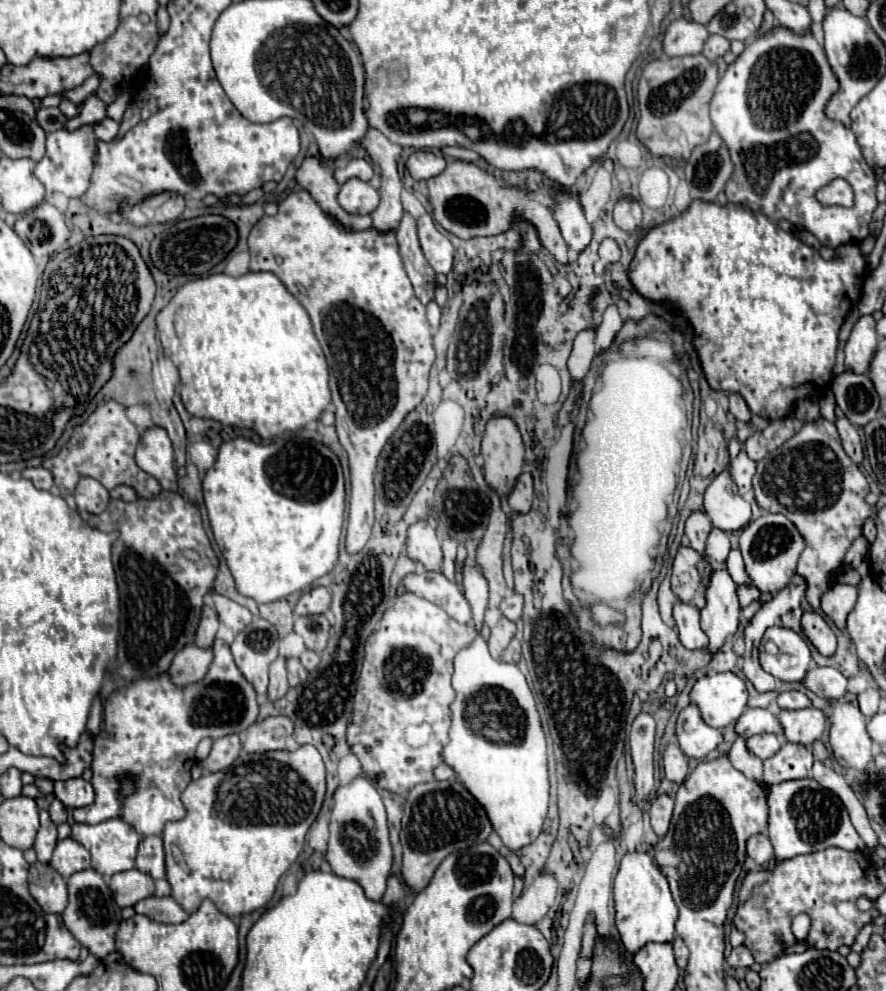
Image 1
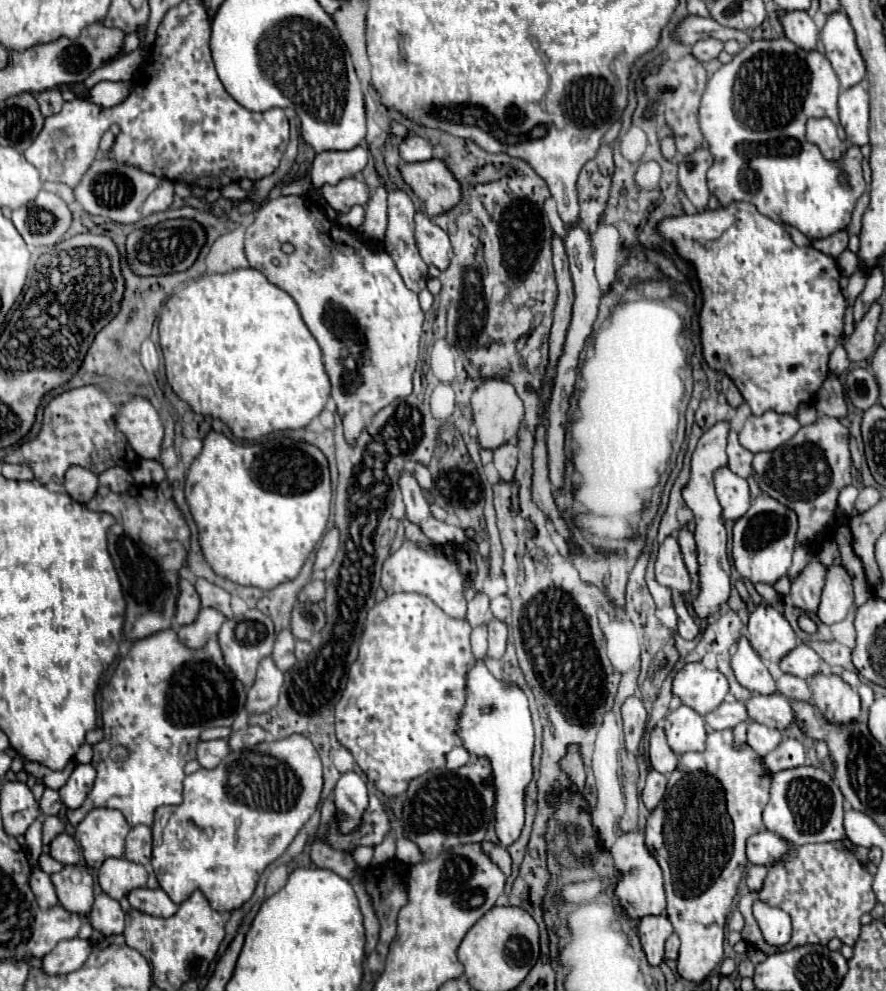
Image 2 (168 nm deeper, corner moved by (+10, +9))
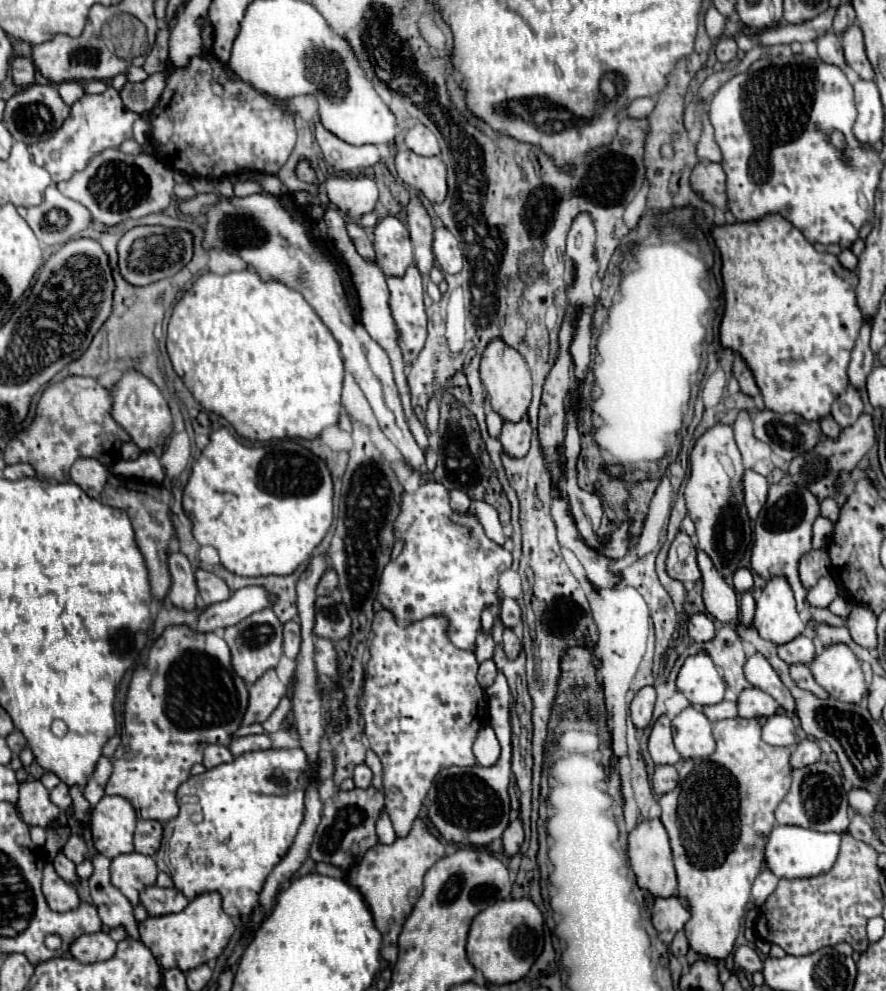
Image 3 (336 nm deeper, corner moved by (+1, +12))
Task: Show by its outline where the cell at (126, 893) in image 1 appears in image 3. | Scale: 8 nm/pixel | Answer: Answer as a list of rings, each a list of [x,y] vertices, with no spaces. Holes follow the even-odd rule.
[[[129,853],[111,861],[111,883],[129,899],[131,905],[139,903],[139,893],[155,883],[157,873],[159,869],[149,855]]]

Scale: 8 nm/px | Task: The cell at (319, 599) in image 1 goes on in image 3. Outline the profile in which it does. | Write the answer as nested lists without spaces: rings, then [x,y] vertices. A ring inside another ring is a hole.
[[[327,569],[317,585],[317,595],[331,595],[335,587],[337,587],[337,573],[333,573],[333,569]]]

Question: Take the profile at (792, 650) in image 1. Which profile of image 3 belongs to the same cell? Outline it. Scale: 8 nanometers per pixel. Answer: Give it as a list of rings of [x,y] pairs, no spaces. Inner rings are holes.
[[[773,577],[767,581],[757,599],[753,625],[763,639],[775,645],[783,645],[805,631],[805,623],[795,607],[791,585],[785,577]]]

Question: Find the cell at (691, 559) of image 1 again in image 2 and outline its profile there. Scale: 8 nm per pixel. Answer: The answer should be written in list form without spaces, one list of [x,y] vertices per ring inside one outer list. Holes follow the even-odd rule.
[[[668,536],[658,550],[656,580],[662,586],[668,586],[670,590],[678,590],[682,594],[688,594],[692,590],[692,580],[684,566],[678,540],[674,536]]]

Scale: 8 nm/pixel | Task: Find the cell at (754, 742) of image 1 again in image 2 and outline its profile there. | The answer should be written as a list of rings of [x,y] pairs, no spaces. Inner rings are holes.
[[[758,722],[748,724],[748,746],[758,754],[766,756],[770,750],[774,750],[782,740],[782,734],[774,728],[768,728]]]

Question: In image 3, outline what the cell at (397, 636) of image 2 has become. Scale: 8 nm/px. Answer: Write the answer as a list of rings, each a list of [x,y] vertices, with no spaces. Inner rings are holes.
[[[381,609],[375,613],[375,619],[373,619],[373,639],[369,643],[369,659],[367,659],[367,665],[365,665],[365,683],[363,683],[363,693],[361,693],[361,701],[359,701],[359,709],[361,709],[361,717],[363,717],[363,723],[365,723],[365,735],[369,739],[369,745],[371,749],[379,755],[381,759],[381,765],[383,765],[383,793],[385,793],[385,807],[387,807],[387,813],[393,821],[393,827],[395,827],[395,833],[399,837],[405,837],[409,831],[411,831],[411,825],[423,805],[423,799],[427,797],[427,791],[435,779],[435,775],[441,771],[441,769],[447,769],[447,767],[471,767],[477,763],[475,755],[473,755],[473,741],[477,737],[477,731],[481,729],[481,725],[485,723],[485,711],[487,711],[487,703],[485,703],[485,693],[481,689],[481,685],[477,683],[477,659],[475,659],[475,653],[473,651],[463,651],[463,649],[457,649],[449,637],[447,637],[447,619],[443,617],[427,617],[427,619],[421,619],[421,621],[415,621],[413,625],[409,627],[399,627],[393,613],[387,611],[387,609]]]

